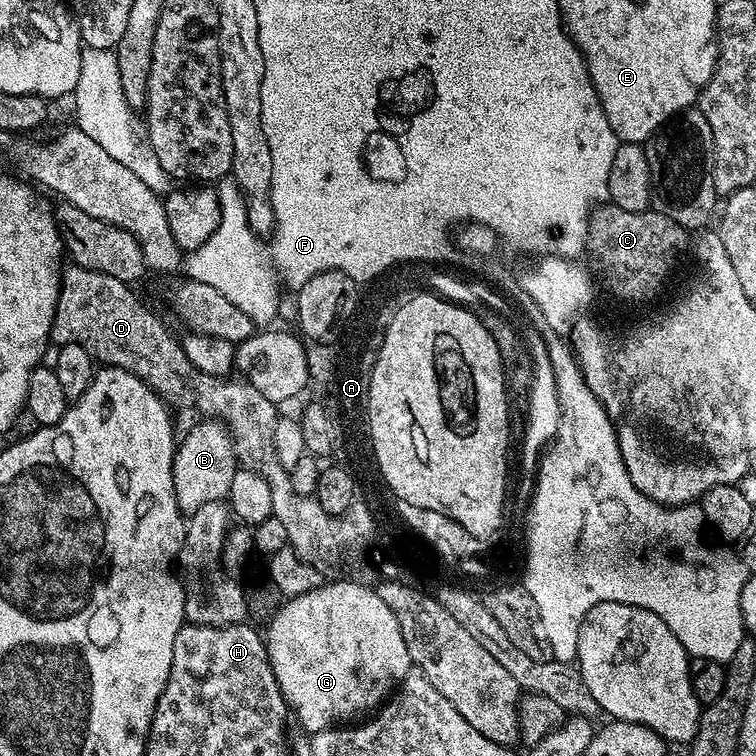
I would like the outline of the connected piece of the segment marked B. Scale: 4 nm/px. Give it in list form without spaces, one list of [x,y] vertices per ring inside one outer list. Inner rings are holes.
[[[204,418],[188,433],[179,437],[172,473],[174,474],[174,494],[181,512],[191,514],[202,510],[208,502],[218,502],[227,497],[230,482],[234,482],[237,470],[236,451],[227,428],[218,420]]]

